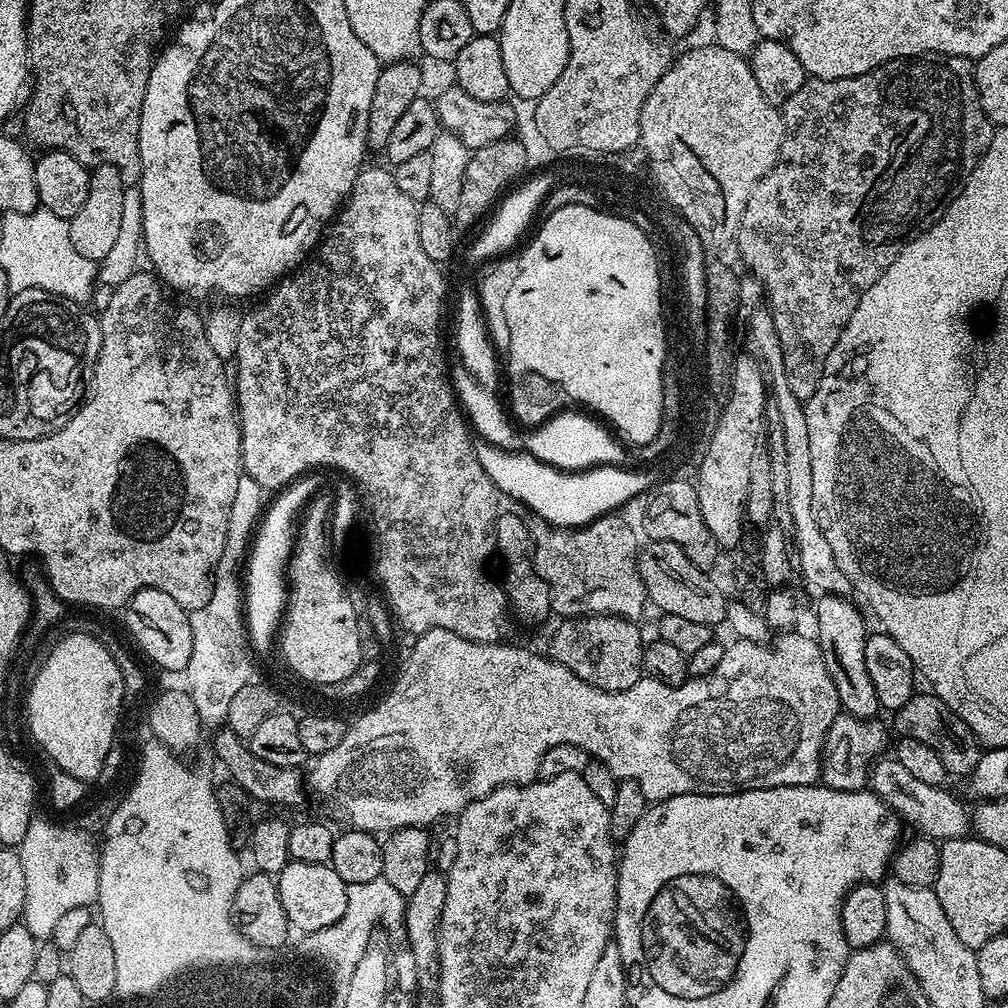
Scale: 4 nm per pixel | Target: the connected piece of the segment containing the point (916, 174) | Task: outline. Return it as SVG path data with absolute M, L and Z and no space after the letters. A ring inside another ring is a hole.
M935 54L909 56L906 60L892 60L884 65L883 68L875 68L866 74L858 74L854 78L838 78L837 80L805 79L803 86L798 90L794 90L794 94L790 94L790 98L786 98L786 102L782 105L782 115L784 118L784 141L782 142L780 157L776 165L760 179L758 186L754 186L754 190L750 194L750 202L746 202L746 210L742 214L740 231L736 234L735 243L738 245L738 250L740 248L740 256L744 259L745 266L760 279L761 284L764 286L764 292L768 295L768 306L766 308L774 318L774 329L777 330L778 338L781 339L786 378L789 380L790 390L793 391L795 398L801 402L806 402L814 394L814 390L818 390L818 382L822 382L822 374L824 373L824 359L828 357L830 350L834 350L834 346L838 342L842 330L846 330L846 322L850 322L850 314L854 314L854 310L858 306L862 294L866 294L866 290L870 290L870 286L874 286L874 282L878 282L878 278L882 278L886 266L890 266L890 262L894 262L894 258L898 258L898 254L915 236L920 236L926 230L930 230L930 226L937 224L942 218L942 214L946 214L946 210L952 205L954 198L963 190L964 182L967 180L968 175L976 169L976 164L983 158L984 151L990 146L994 125L980 105L980 95L976 89L973 61L967 56L937 56Z

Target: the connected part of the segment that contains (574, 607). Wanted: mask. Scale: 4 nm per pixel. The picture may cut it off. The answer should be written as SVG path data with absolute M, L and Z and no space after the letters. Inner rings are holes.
M620 514L599 516L583 526L557 526L536 518L530 531L532 565L550 590L557 617L620 616L639 621L649 603L648 593L640 577L636 536Z

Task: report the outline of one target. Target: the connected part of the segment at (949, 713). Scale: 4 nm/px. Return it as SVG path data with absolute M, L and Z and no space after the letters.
M931 690L917 691L910 698L910 702L906 702L906 706L895 709L894 716L896 716L894 732L897 737L915 738L917 742L923 742L925 746L930 746L930 750L936 751L938 758L942 758L942 766L946 766L949 777L971 777L982 755L980 740L972 733L970 726L966 726L966 722L962 722L962 718L958 718L958 714L954 714L954 710L950 710L950 706L946 706L946 702L942 702L942 698L938 698L935 692Z

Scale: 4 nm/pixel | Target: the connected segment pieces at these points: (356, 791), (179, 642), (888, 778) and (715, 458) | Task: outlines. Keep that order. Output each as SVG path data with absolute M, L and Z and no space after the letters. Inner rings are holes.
M435 628L429 632L419 633L415 637L414 643L411 645L409 651L409 660L402 664L399 669L400 677L396 680L396 685L392 688L392 693L385 698L381 704L373 706L369 712L364 712L357 718L353 724L347 725L342 742L338 742L338 746L334 746L334 750L326 750L319 753L315 757L316 760L312 764L312 769L306 772L306 784L312 792L321 800L324 804L329 804L330 807L336 811L336 816L340 820L345 820L345 825L351 826L357 832L370 832L373 834L387 834L389 832L396 832L399 828L422 828L425 826L432 826L435 820L440 820L443 816L455 817L466 806L470 806L470 802L474 802L478 798L486 798L486 794L490 794L495 788L501 788L503 784L531 784L533 780L540 776L540 759L542 754L546 754L546 750L550 750L554 746L562 746L563 744L569 744L570 746L578 746L581 750L588 753L589 757L594 760L600 760L604 765L616 775L617 780L636 780L638 786L642 786L642 794L646 794L646 798L649 802L655 802L657 800L665 800L666 798L674 798L678 794L702 794L703 796L717 796L718 794L734 794L735 792L745 792L746 790L754 790L755 788L781 788L782 786L798 786L799 784L815 784L820 779L820 757L824 751L824 746L828 738L828 731L832 729L832 723L836 721L836 717L841 715L842 709L840 706L840 699L838 698L838 690L835 689L834 678L830 676L830 670L826 666L824 661L824 655L820 649L820 645L816 643L815 639L811 635L803 636L799 630L781 631L771 643L759 644L758 642L752 642L750 640L737 640L731 641L725 647L722 654L722 662L718 662L718 666L714 666L714 670L710 674L705 676L693 676L688 679L685 684L672 688L668 684L663 684L657 680L651 678L642 678L634 686L630 686L630 690L622 690L621 692L603 692L598 690L594 686L590 686L586 682L582 682L582 678L578 678L570 670L566 670L566 666L562 666L557 660L549 658L547 655L539 656L536 652L531 652L528 648L515 648L514 645L508 644L509 642L497 642L495 644L483 644L482 642L470 642L466 638L462 638L458 634L454 634L450 630L442 630L441 628Z
M144 588L133 596L123 609L122 615L136 639L136 644L157 664L168 672L183 673L190 662L190 654L194 654L194 634L190 630L189 613L184 611L170 594L162 594L162 590Z
M880 758L873 763L868 777L868 788L882 802L892 807L893 812L900 817L905 825L908 824L921 836L930 840L943 842L957 840L970 832L970 812L952 792L947 792L944 786L926 786L926 782L918 782L902 767L902 762L894 758Z
M737 355L732 364L728 401L722 410L724 424L720 424L720 432L715 432L716 438L711 440L700 471L694 476L702 518L721 549L735 548L746 531L750 464L757 458L762 444L764 411L767 408L770 408L770 395L762 371L751 356ZM748 394L752 394L752 402L748 402Z

